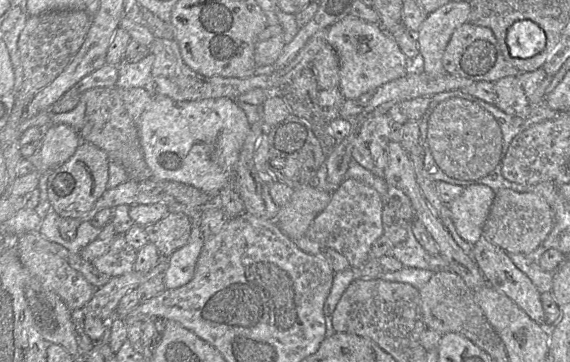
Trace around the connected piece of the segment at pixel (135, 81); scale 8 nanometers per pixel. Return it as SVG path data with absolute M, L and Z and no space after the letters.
M149 54L142 60L135 63L123 61L118 66L119 77L115 87L120 89L143 88L151 95L155 95L156 87L152 77L153 63L153 54Z

